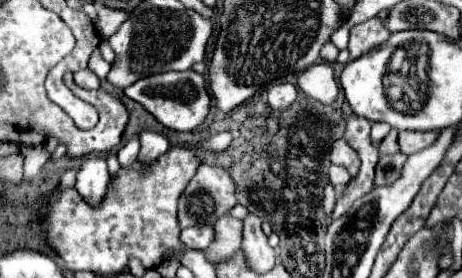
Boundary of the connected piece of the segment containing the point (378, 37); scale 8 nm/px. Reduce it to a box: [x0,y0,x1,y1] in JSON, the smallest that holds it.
[349,19,391,59]

